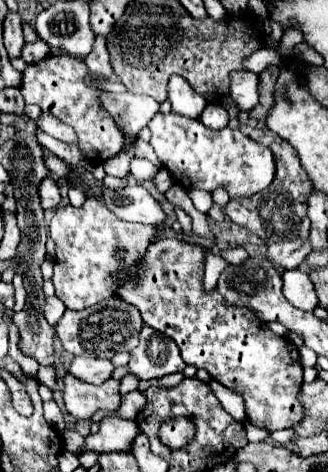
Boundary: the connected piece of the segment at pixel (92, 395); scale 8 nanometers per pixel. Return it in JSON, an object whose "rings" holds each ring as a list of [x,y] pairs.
{"rings":[[[67,375],[65,377],[65,393],[63,393],[67,411],[79,419],[87,421],[91,419],[97,411],[115,411],[121,405],[121,395],[119,395],[119,381],[109,379],[105,385],[87,385],[85,381]]]}

